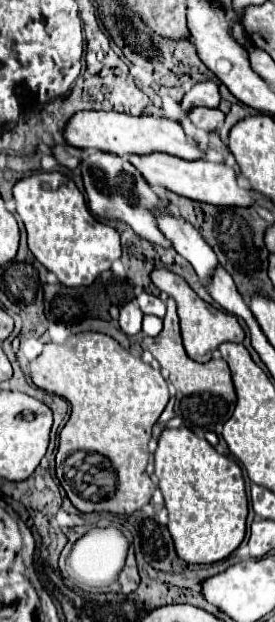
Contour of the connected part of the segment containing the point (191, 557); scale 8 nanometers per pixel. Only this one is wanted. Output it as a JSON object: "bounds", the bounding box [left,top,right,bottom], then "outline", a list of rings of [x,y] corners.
{"bounds":[155,428,247,564],"outline":[[[165,428],[159,446],[155,450],[155,476],[159,480],[159,490],[163,492],[165,506],[169,510],[169,532],[175,542],[179,558],[189,564],[213,564],[227,558],[245,538],[245,518],[247,518],[247,494],[241,468],[233,458],[219,454],[205,438],[195,436],[189,428]]]}

